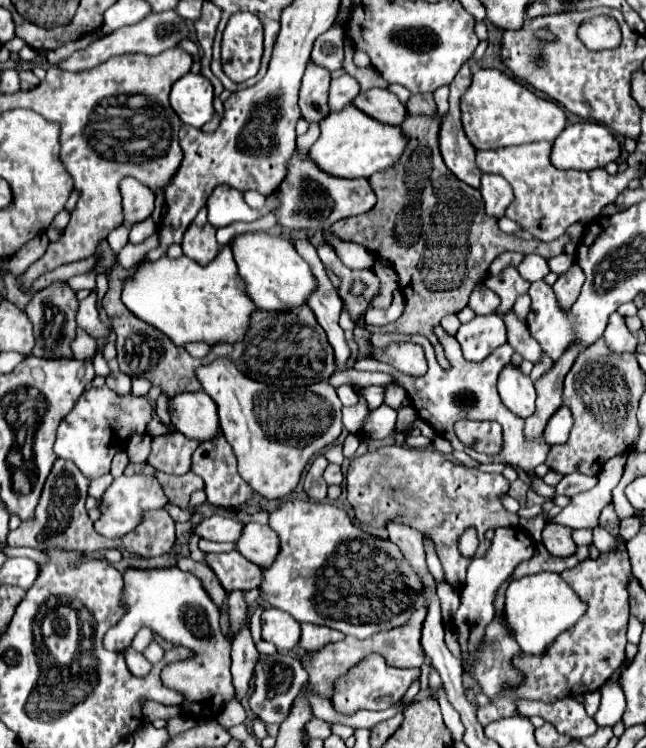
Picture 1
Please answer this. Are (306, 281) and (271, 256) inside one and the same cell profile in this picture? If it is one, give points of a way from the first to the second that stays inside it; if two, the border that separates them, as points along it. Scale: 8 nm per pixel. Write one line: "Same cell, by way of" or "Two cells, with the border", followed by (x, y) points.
Same cell, by way of (289, 265)

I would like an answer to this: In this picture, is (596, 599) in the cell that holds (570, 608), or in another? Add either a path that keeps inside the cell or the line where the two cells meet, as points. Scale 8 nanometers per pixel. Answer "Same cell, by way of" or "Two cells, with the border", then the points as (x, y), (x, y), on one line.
Two cells, with the border (560, 634), (571, 630), (572, 626), (575, 626), (580, 621), (580, 618), (586, 614), (587, 610), (586, 602), (565, 581)

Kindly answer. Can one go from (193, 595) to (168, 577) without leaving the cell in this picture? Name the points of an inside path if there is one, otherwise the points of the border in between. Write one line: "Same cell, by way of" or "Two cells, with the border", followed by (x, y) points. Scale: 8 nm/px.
Same cell, by way of (181, 586)

